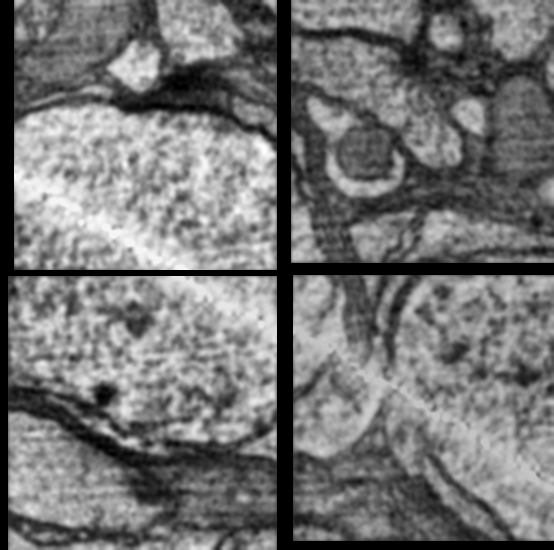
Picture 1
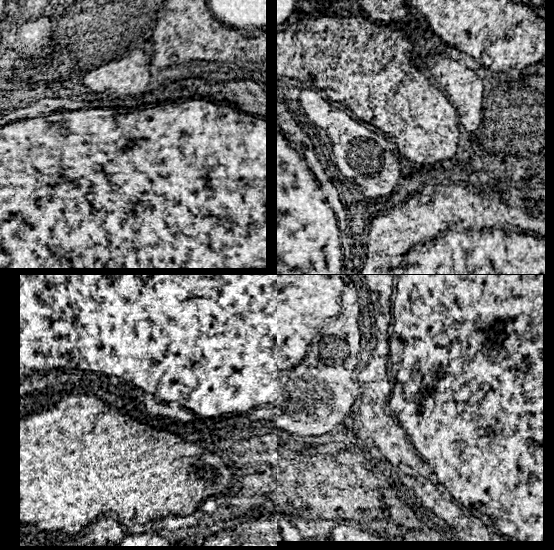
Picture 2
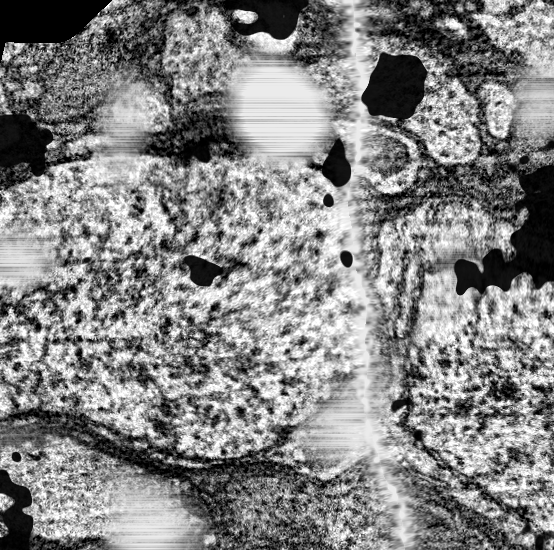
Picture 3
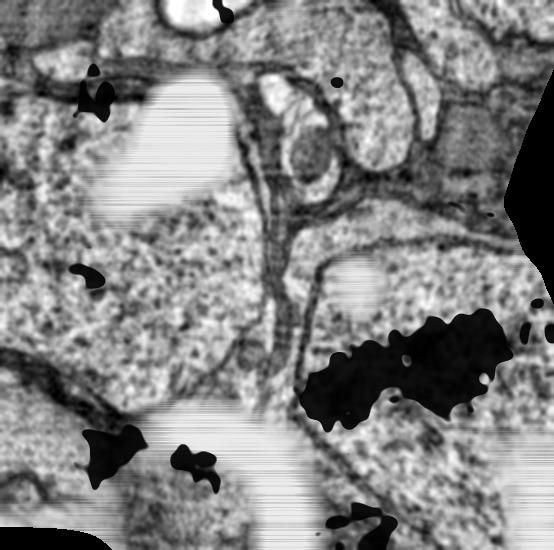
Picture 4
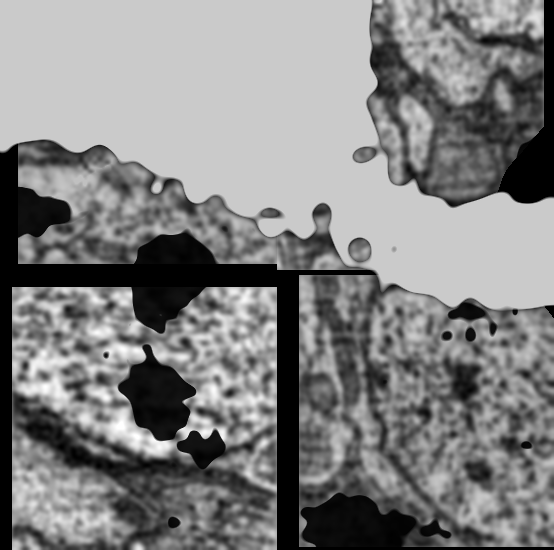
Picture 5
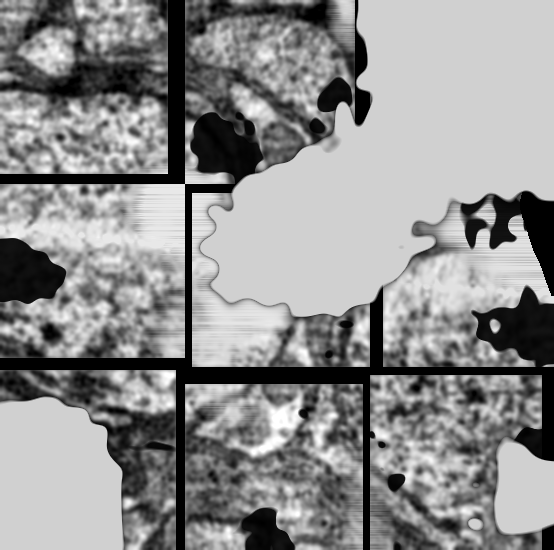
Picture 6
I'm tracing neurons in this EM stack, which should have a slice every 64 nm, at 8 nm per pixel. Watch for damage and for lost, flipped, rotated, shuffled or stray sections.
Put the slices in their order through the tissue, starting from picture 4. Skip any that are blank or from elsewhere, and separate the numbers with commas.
4, 2, 5, 3, 6, 1

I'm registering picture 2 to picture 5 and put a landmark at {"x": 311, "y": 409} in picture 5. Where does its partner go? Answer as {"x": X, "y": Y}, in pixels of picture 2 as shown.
{"x": 320, "y": 364}

